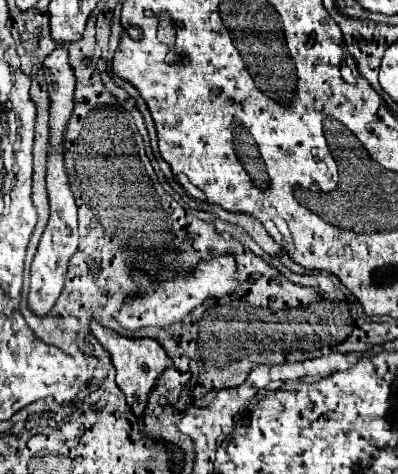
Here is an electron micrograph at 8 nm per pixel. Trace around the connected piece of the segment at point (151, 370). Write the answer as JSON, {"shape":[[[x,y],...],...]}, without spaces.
{"shape":[[[92,324],[90,328],[92,328],[92,334],[102,342],[102,346],[112,354],[112,362],[116,366],[116,384],[126,394],[126,400],[132,406],[134,414],[140,416],[144,406],[146,406],[148,392],[154,388],[158,376],[167,368],[172,367],[172,360],[166,356],[164,348],[156,340],[148,340],[148,338],[130,340],[130,338],[124,338],[124,336],[116,334],[114,330],[102,328],[100,324]]]}

